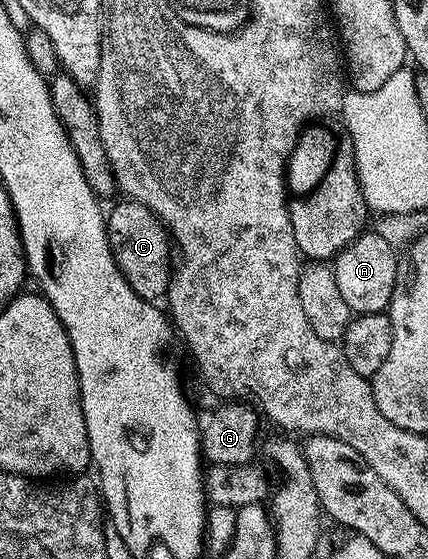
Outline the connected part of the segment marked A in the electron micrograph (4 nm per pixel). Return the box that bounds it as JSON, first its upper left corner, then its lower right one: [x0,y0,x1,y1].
[331,230,398,316]

